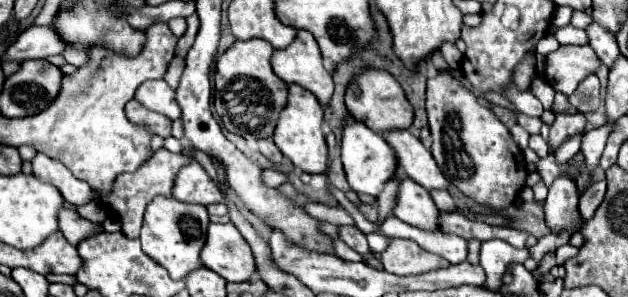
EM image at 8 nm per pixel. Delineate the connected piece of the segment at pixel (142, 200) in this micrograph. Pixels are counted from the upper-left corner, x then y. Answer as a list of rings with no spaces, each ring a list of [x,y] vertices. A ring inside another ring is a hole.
[[[160,148],[146,164],[142,164],[136,172],[132,174],[120,174],[114,182],[114,188],[112,188],[112,194],[108,194],[102,204],[112,210],[114,218],[122,222],[122,232],[128,236],[128,238],[138,238],[140,234],[140,228],[142,228],[142,218],[144,218],[144,210],[148,206],[148,202],[158,196],[158,194],[172,194],[172,182],[174,182],[174,176],[176,172],[186,166],[188,162],[192,162],[188,156],[182,156],[182,154],[172,154],[164,148]]]

